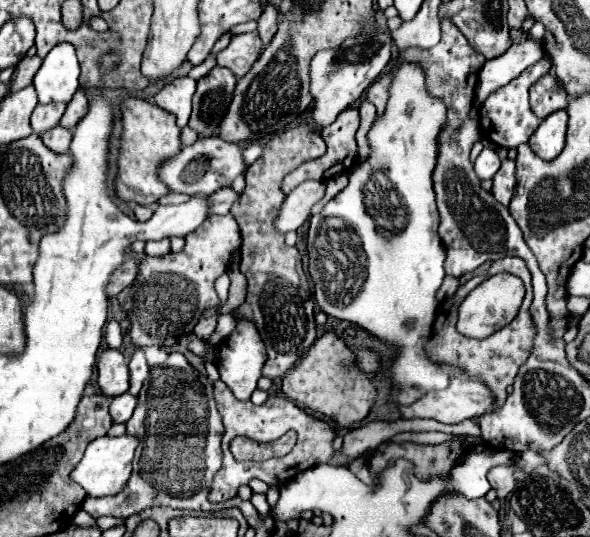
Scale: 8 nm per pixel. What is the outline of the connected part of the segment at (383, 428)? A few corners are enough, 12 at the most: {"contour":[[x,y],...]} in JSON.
{"contour":[[434,420],[368,422],[346,432],[330,464],[346,466],[398,432],[480,436],[478,424]]}

